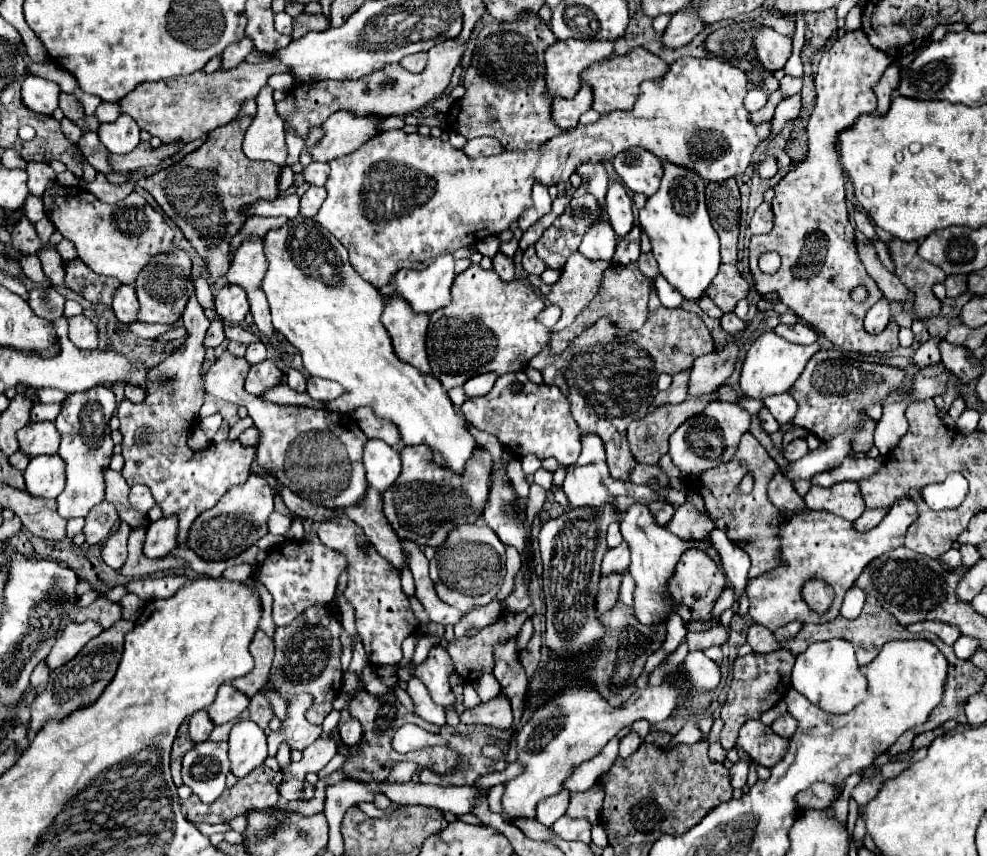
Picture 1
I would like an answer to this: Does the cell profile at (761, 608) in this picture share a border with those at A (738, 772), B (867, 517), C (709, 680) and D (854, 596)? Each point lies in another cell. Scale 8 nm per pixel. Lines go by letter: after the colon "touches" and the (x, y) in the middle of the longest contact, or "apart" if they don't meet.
A: apart
B: touches (868, 529)
C: apart
D: touches (843, 599)

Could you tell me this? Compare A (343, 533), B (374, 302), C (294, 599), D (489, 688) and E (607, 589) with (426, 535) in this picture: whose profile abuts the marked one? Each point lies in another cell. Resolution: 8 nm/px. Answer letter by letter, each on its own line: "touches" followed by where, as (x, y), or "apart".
A: apart
B: touches (440, 463)
C: apart
D: apart
E: apart

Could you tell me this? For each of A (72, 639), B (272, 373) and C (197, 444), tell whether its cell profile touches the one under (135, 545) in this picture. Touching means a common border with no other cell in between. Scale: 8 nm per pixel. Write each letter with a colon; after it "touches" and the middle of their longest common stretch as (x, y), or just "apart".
A: apart
B: apart
C: apart

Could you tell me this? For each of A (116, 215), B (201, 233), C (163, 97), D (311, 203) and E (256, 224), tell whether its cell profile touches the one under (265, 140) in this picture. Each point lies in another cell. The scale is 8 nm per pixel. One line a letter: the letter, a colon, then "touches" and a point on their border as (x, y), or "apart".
A: apart
B: touches (244, 135)
C: touches (260, 91)
D: apart
E: apart

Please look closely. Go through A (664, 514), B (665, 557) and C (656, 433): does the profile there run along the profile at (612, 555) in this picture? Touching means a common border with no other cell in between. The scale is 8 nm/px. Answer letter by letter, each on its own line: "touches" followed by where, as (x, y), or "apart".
A: apart
B: touches (630, 553)
C: apart

